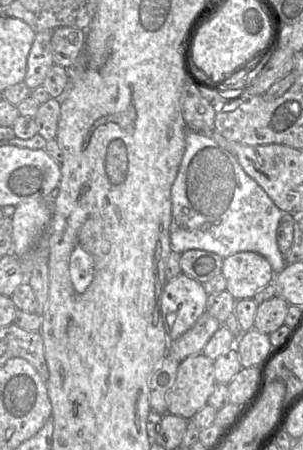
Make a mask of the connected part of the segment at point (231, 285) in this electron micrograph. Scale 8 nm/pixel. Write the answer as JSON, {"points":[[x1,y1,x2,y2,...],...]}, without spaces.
{"points":[[248,251,238,252,224,258,221,273,227,281,226,290,236,300,253,298,257,291,273,282,275,274,264,256]]}

